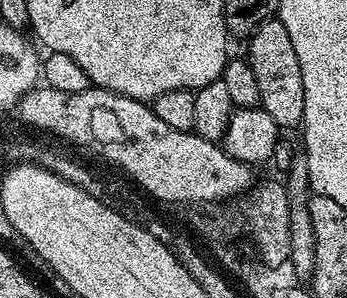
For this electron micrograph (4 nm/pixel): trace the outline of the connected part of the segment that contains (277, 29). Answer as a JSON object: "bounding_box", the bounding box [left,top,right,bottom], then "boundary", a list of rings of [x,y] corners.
{"bounding_box":[246,17,305,129],"boundary":[[[272,17],[260,23],[259,27],[246,40],[247,64],[257,76],[257,85],[261,92],[259,106],[280,129],[287,127],[302,128],[305,117],[305,81],[301,81],[301,64],[297,62],[297,53],[293,49],[293,41],[289,41],[289,32],[279,18]]]}

